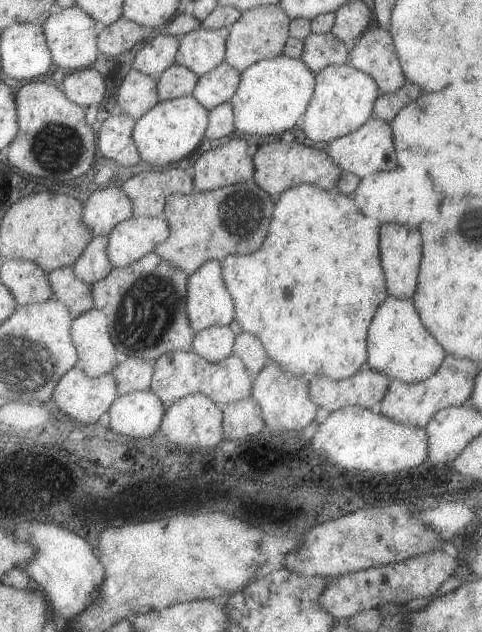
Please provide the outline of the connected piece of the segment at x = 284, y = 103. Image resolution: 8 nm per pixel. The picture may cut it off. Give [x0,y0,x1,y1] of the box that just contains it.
[230,54,316,136]

